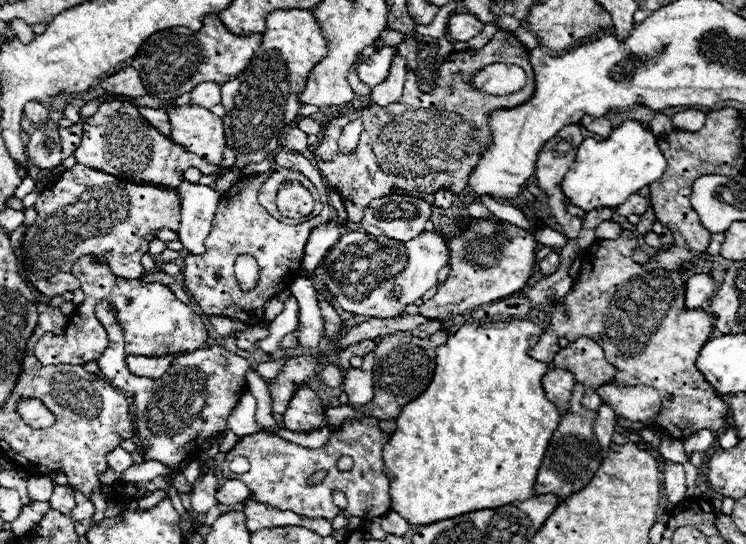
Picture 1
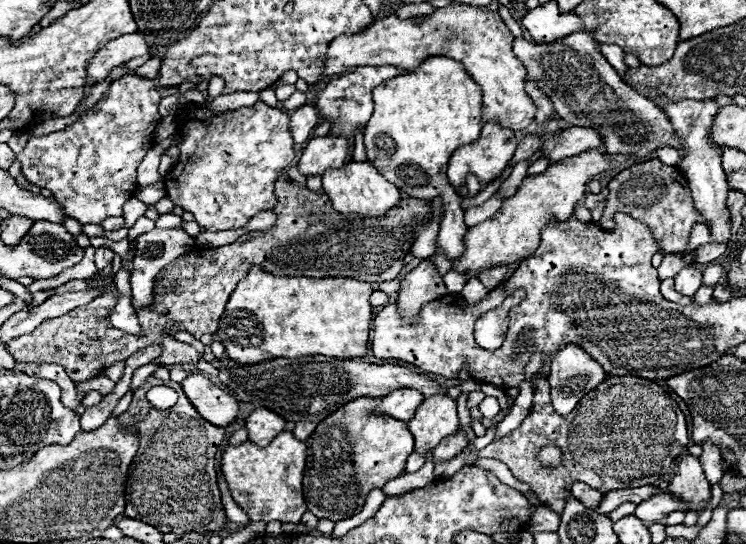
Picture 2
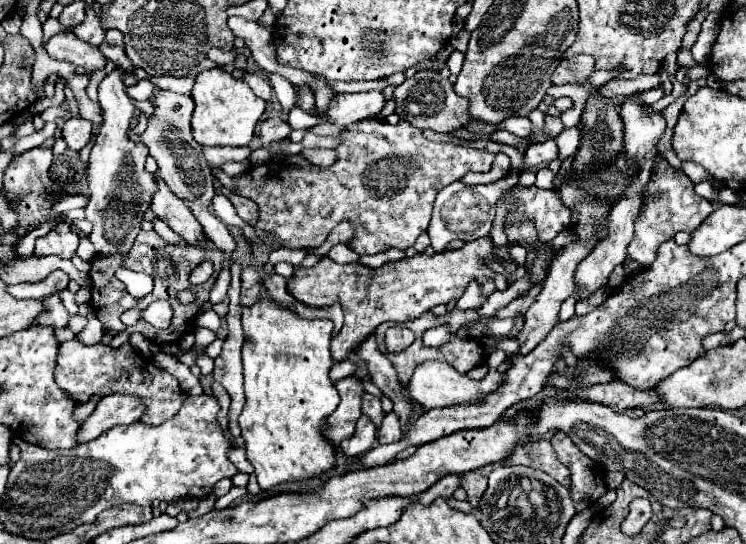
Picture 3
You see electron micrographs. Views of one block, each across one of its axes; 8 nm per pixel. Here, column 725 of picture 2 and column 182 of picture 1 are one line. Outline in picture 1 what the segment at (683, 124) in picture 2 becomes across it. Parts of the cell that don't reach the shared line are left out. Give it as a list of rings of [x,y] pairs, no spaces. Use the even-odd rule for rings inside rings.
[[[180,176],[180,184],[176,188],[182,208],[178,236],[184,248],[190,254],[204,254],[204,240],[210,234],[212,218],[218,208],[220,194],[204,184],[192,184]]]

